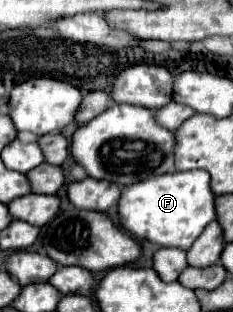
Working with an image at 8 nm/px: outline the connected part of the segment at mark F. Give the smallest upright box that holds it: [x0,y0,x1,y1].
[118,171,216,249]

